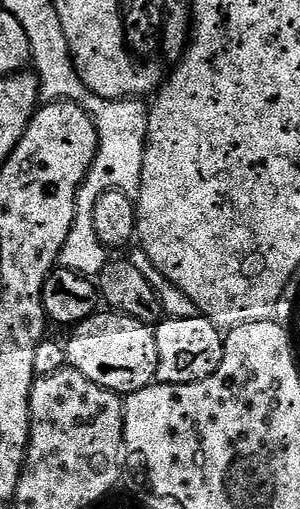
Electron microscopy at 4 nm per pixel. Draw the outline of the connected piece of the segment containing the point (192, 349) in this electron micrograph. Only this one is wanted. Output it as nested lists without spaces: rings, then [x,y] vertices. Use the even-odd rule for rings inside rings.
[[[198,314],[189,318],[164,318],[154,325],[157,342],[155,380],[161,384],[192,384],[209,378],[221,366],[224,333],[212,320]]]

